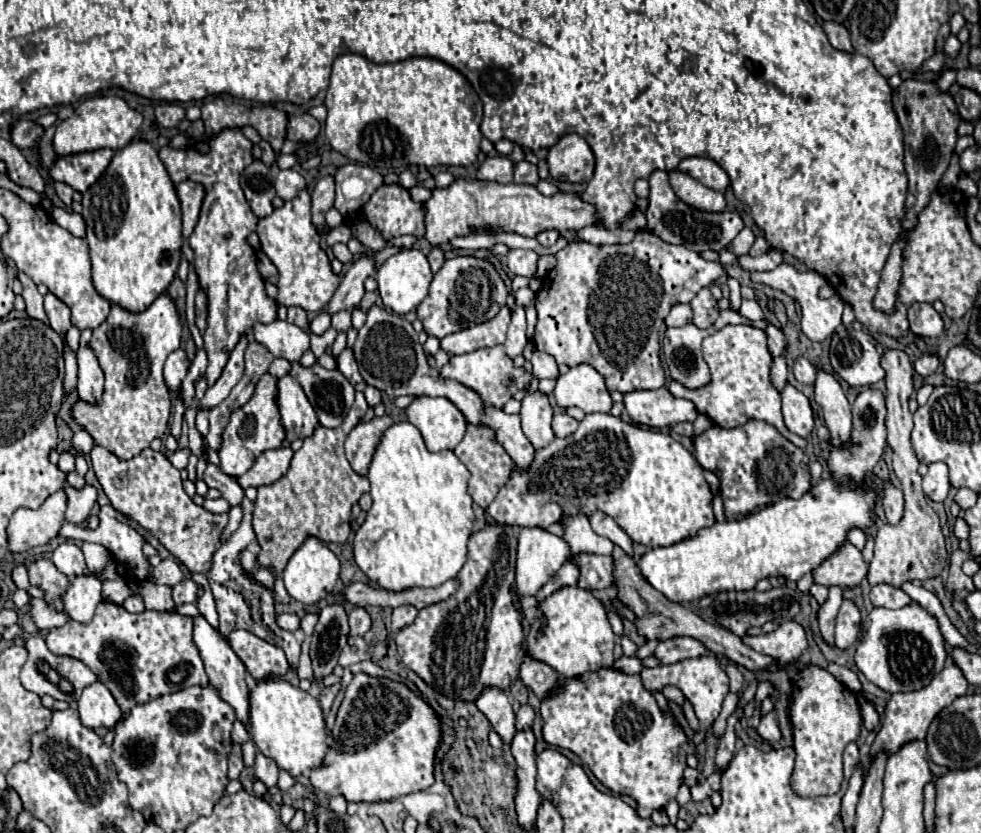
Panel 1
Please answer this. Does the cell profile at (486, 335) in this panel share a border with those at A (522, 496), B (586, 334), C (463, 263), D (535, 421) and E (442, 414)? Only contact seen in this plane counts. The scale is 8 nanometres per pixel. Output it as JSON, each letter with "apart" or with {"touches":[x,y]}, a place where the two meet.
{"A":"apart","B":"apart","C":{"touches":[475,324]},"D":"apart","E":"apart"}

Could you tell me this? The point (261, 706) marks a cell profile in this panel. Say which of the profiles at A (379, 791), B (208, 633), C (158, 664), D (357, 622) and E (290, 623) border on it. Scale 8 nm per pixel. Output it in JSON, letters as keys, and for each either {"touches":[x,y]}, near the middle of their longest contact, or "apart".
{"A":{"touches":[321,761]},"B":{"touches":[248,706]},"C":"apart","D":"apart","E":"apart"}

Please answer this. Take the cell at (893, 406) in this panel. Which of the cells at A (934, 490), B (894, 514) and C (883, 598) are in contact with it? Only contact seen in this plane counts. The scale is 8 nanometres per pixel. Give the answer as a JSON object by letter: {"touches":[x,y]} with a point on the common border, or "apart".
{"A":{"touches":[922,489]},"B":{"touches":[903,509]},"C":{"touches":[887,583]}}

